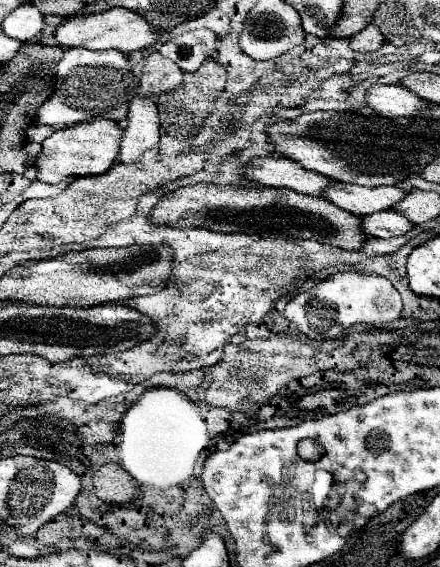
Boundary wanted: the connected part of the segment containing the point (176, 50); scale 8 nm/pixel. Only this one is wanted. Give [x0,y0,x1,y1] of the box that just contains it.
[159,29,217,73]

